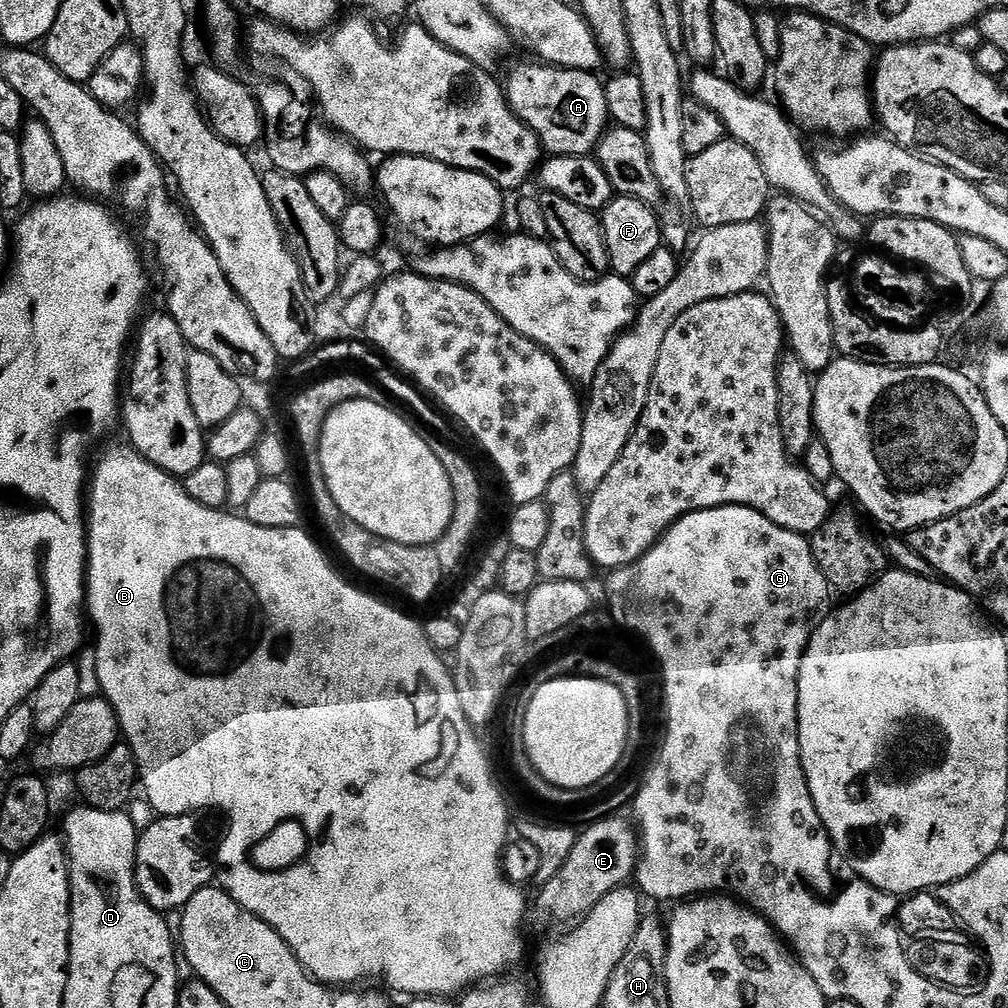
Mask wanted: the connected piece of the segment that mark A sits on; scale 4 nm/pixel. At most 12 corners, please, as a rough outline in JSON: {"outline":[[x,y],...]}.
{"outline":[[516,64],[512,112],[553,156],[595,153],[610,124],[596,72]]}

